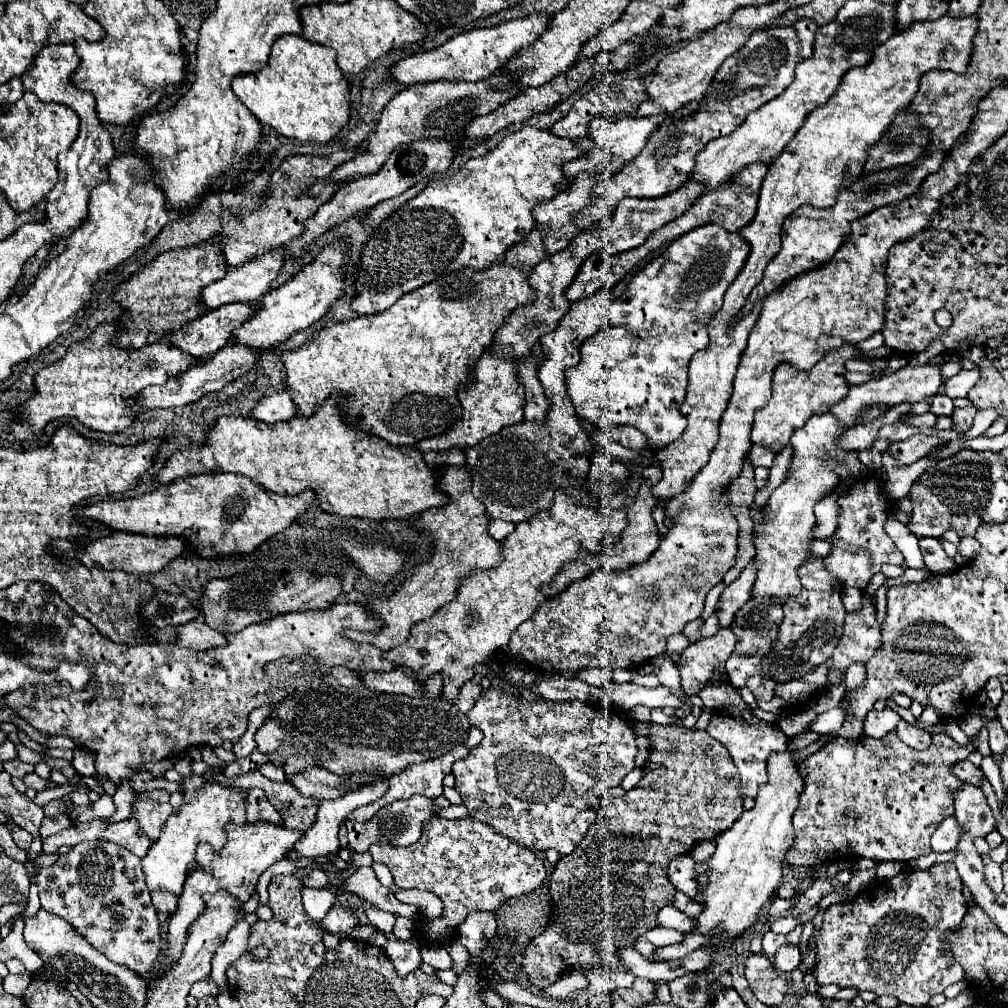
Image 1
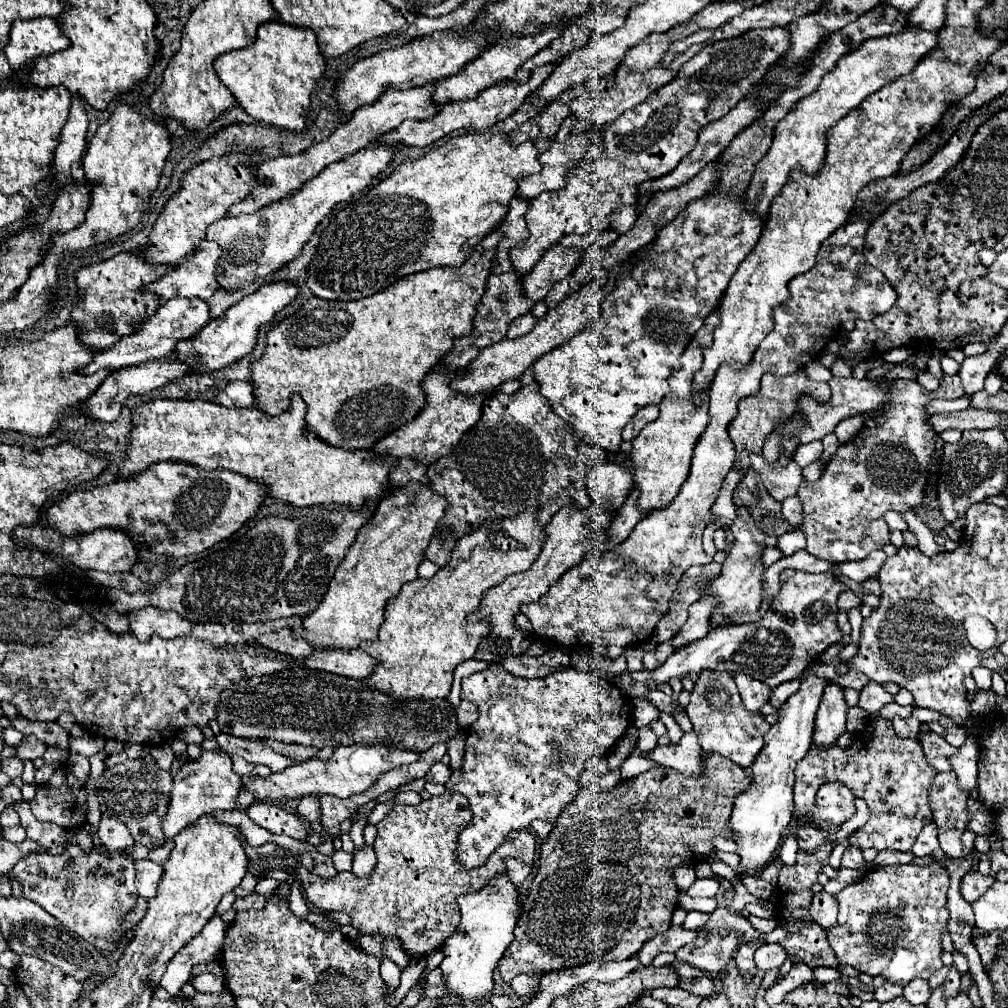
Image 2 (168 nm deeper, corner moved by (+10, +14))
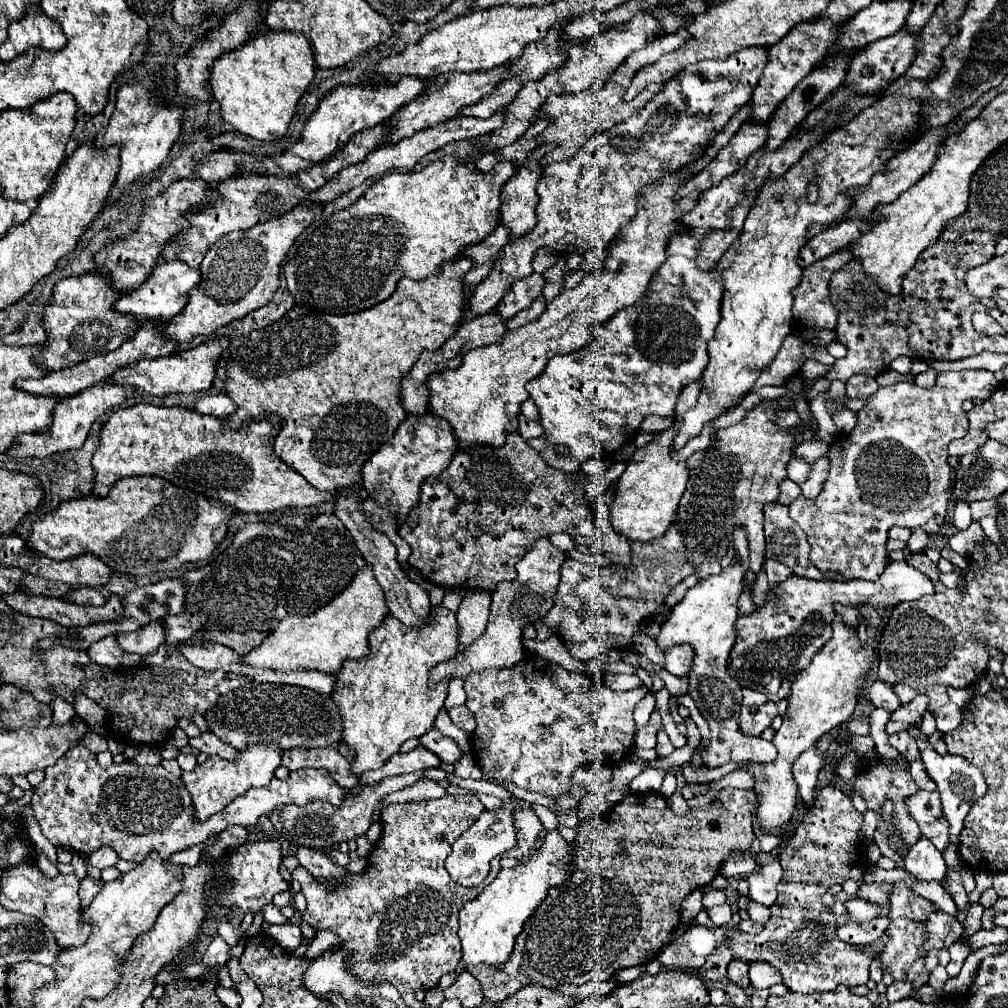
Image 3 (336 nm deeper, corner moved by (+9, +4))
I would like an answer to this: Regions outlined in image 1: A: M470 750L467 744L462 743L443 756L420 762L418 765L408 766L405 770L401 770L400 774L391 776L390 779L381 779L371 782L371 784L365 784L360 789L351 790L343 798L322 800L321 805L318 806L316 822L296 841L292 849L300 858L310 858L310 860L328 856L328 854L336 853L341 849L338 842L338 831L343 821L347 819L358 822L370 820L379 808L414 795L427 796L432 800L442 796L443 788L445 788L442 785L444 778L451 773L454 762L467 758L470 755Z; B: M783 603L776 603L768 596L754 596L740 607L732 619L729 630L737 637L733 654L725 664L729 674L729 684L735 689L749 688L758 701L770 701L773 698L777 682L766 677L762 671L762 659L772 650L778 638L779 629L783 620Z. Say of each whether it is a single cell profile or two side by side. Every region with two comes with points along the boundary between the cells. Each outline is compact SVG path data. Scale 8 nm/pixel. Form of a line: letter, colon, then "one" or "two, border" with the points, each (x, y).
A: two, border (388, 779), (388, 789), (376, 801), (356, 808), (347, 818)
B: one

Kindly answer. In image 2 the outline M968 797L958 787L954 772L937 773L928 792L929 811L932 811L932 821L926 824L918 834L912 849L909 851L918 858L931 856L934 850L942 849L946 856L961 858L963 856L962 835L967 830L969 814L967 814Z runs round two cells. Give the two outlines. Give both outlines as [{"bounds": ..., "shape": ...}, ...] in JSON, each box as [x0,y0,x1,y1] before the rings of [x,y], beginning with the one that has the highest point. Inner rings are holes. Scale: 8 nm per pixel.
[{"bounds":[928,772,968,856],"shape":[[[954,772],[937,773],[928,792],[929,811],[937,826],[937,840],[946,856],[963,856],[962,835],[967,830],[968,797],[958,787]]]},{"bounds":[909,821,940,858],"shape":[[[930,821],[918,834],[912,849],[909,851],[918,858],[924,858],[925,856],[931,856],[934,850],[940,849],[939,840],[937,840],[937,826],[936,823]]]}]

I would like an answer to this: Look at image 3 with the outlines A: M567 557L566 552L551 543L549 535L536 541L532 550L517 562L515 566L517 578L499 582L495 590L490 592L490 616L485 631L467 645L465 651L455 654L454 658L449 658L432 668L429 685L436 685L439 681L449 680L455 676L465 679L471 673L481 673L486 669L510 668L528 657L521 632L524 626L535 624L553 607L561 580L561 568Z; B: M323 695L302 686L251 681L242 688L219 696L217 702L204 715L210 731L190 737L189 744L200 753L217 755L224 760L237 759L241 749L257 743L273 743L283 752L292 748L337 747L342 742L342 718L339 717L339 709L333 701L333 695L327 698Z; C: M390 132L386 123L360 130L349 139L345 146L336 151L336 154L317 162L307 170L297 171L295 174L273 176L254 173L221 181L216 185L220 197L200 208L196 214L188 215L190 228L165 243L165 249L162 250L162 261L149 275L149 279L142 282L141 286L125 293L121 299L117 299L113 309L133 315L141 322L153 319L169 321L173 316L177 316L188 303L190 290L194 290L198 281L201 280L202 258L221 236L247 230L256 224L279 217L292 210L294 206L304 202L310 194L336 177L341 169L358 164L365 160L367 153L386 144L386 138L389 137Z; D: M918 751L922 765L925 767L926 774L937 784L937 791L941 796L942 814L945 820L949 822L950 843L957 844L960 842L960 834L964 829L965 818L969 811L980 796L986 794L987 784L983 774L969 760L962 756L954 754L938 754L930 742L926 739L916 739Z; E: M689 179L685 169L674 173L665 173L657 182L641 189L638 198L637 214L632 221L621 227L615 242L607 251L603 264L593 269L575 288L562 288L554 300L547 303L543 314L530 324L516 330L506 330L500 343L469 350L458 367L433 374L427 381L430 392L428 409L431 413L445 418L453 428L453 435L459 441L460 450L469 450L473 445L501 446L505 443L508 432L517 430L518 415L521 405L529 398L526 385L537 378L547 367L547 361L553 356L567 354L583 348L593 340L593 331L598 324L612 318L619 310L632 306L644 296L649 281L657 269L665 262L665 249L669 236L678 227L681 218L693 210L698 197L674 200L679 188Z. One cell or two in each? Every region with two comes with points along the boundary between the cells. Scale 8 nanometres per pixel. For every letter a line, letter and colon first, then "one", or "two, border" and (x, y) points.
A: one
B: two, border (210, 731), (225, 741), (239, 751)
C: two, border (162, 261), (176, 259), (184, 261), (190, 266), (199, 267)
D: one
E: one

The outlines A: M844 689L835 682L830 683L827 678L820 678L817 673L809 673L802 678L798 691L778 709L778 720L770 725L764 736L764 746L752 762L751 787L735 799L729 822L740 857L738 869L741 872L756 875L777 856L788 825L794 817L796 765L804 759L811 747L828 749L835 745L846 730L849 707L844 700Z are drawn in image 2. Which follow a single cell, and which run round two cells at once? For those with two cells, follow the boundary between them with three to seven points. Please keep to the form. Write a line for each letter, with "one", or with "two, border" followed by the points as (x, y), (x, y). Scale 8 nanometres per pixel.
A: two, border (831, 683), (823, 691), (815, 713), (811, 746)

